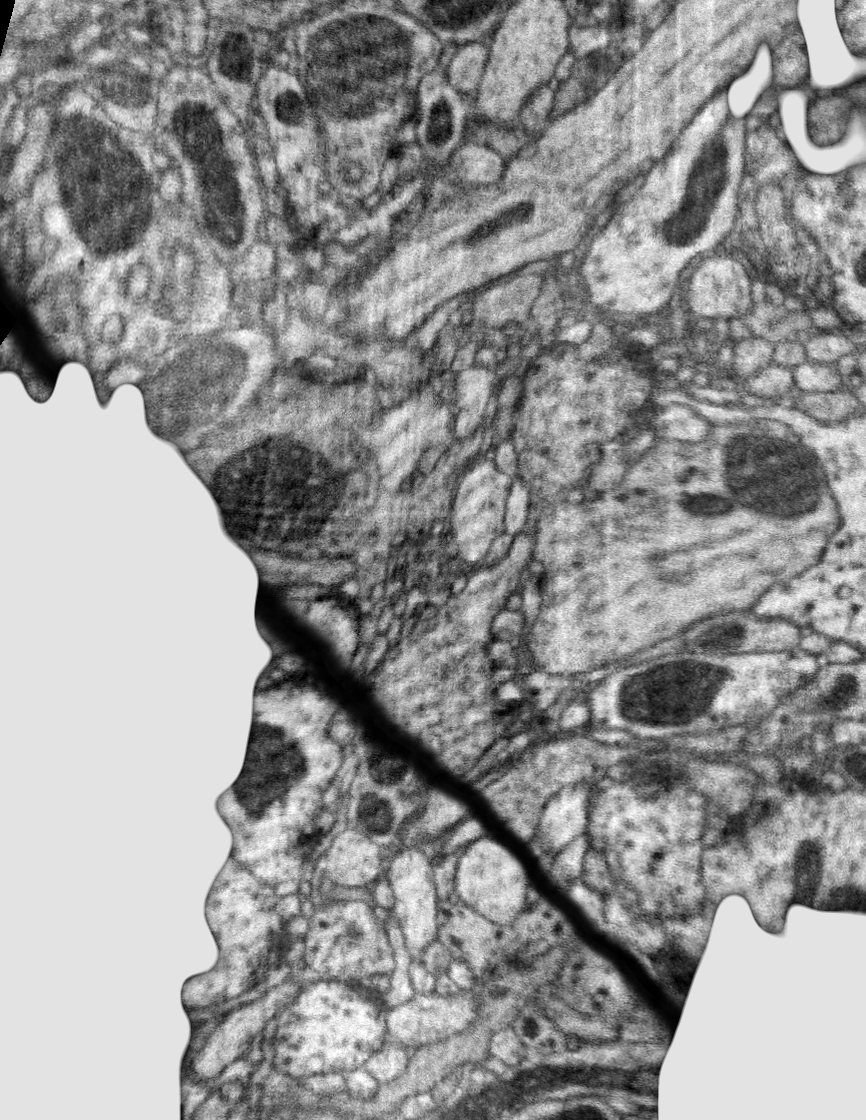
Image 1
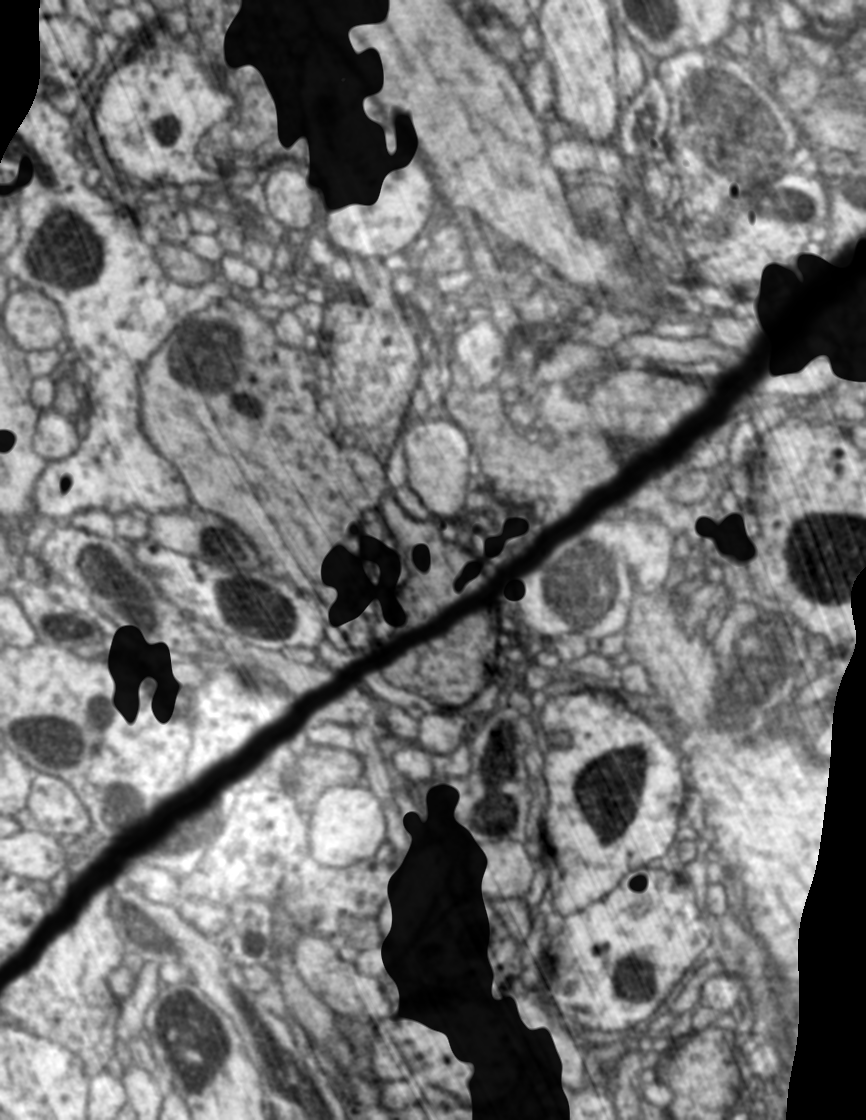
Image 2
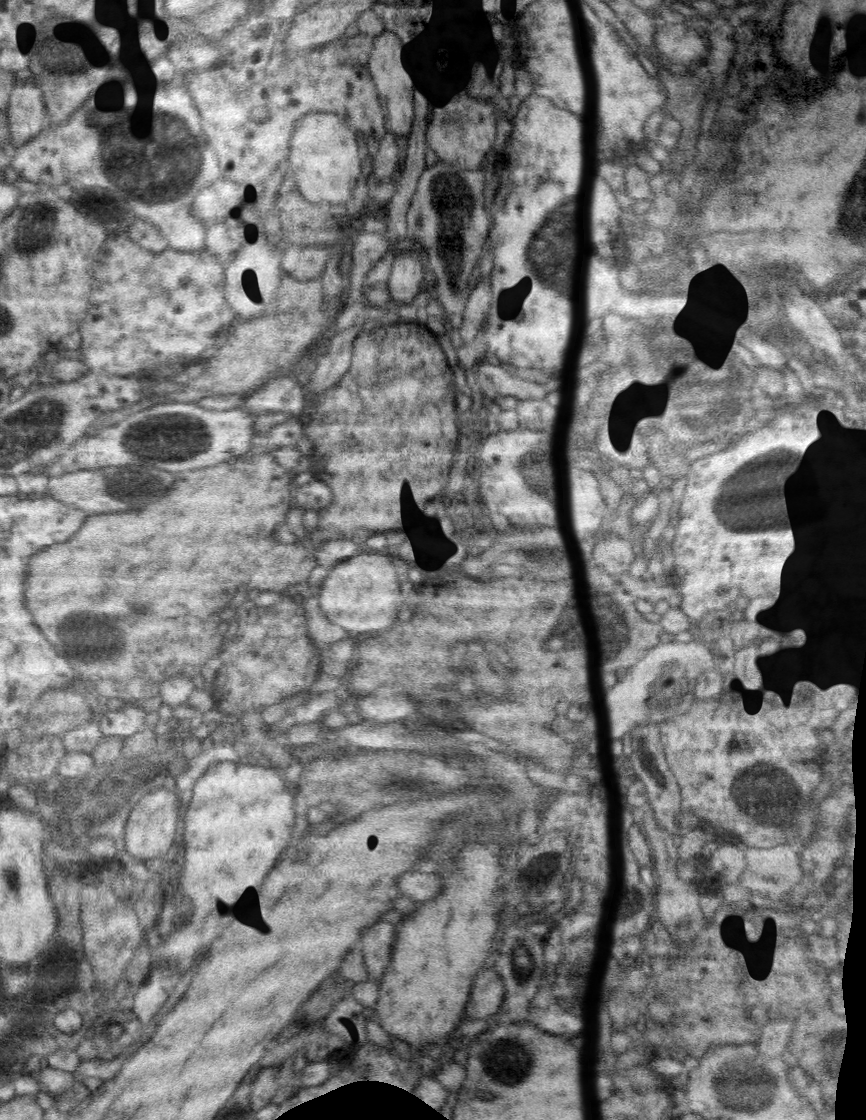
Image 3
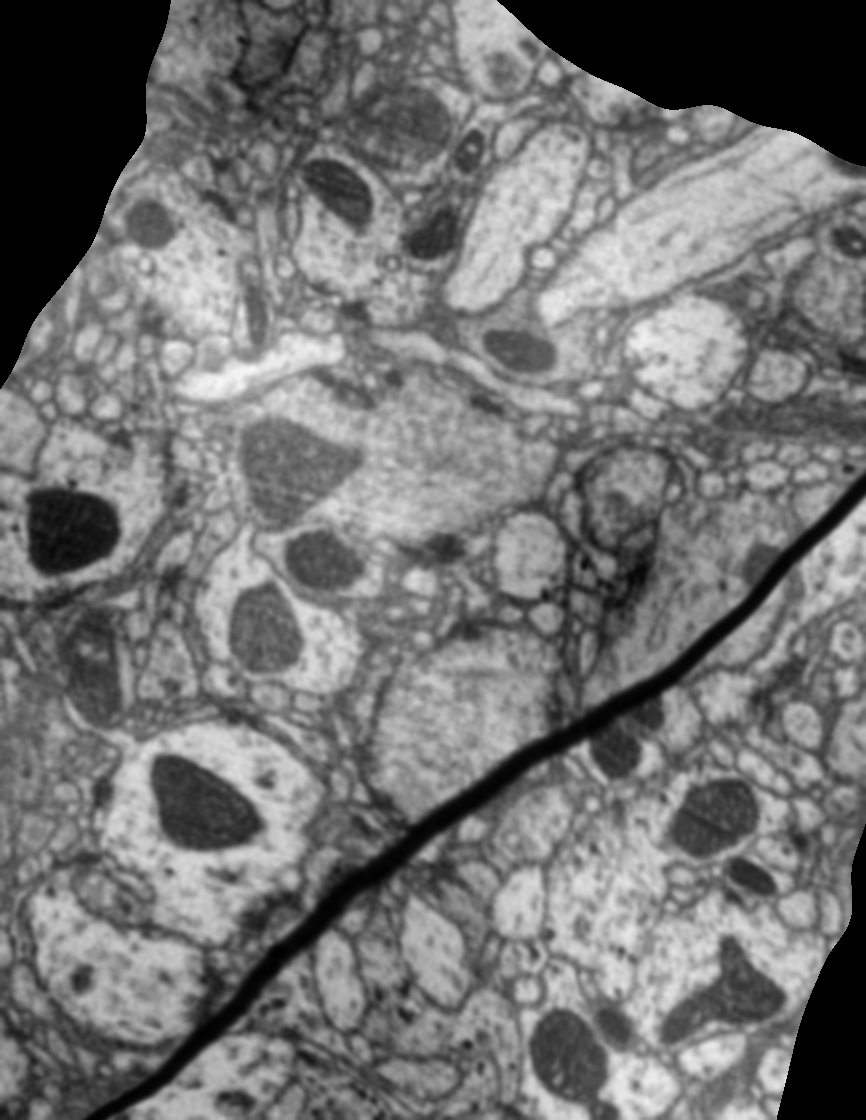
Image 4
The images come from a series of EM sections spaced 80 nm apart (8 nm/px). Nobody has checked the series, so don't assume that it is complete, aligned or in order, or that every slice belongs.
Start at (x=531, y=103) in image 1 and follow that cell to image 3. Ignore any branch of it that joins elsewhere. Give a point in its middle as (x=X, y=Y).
(x=377, y=942)

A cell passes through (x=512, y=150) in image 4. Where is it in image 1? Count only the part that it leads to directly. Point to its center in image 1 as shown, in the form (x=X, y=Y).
(x=464, y=69)

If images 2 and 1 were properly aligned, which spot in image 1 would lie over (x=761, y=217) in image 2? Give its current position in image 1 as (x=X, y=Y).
(x=315, y=137)

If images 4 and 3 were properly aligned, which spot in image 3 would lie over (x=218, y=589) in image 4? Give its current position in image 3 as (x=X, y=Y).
(x=579, y=501)

